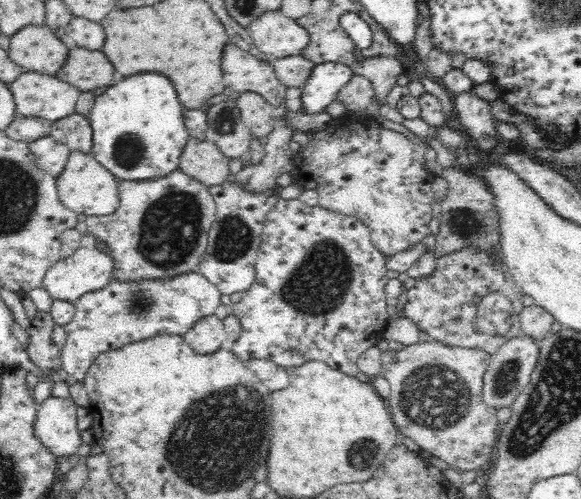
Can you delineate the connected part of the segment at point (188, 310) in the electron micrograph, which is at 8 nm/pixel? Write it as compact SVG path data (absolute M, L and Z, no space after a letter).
M194 271L170 279L123 281L112 278L103 288L80 296L75 302L73 318L62 327L66 342L60 347L62 368L70 378L83 381L89 366L101 353L117 350L125 344L139 342L157 335L184 335L200 318L214 315L221 304L222 292L201 273Z

